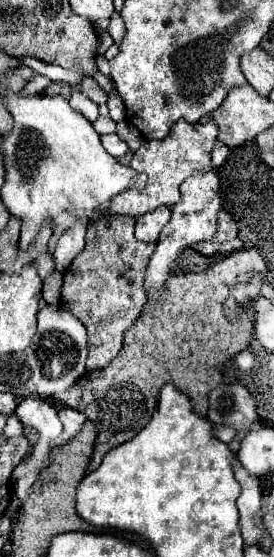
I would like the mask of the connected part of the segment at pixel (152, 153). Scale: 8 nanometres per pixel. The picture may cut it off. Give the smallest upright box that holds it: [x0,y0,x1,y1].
[108,121,218,217]

